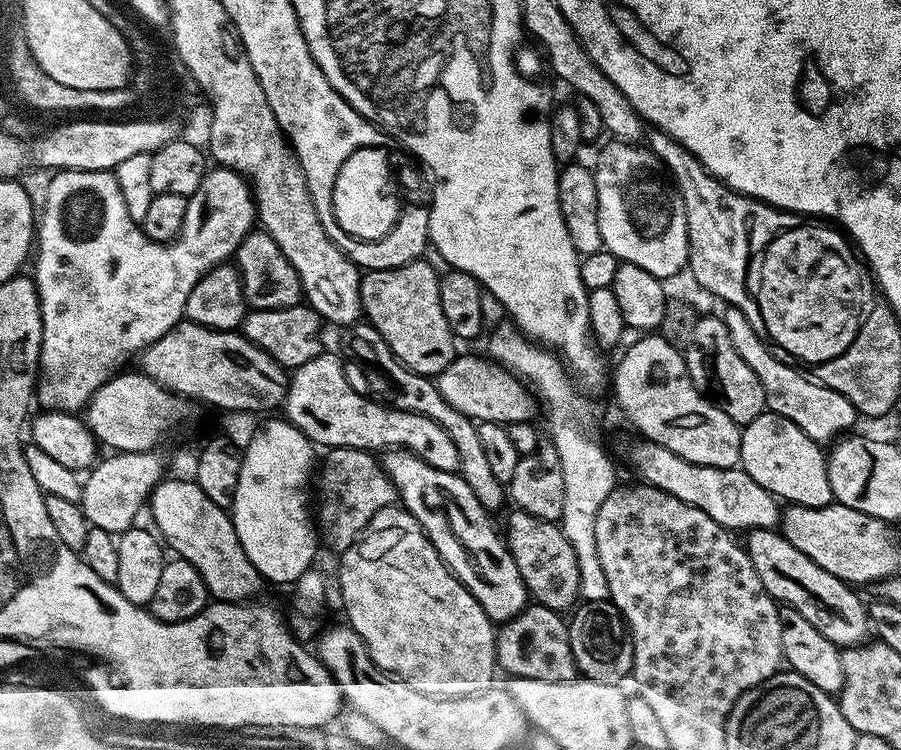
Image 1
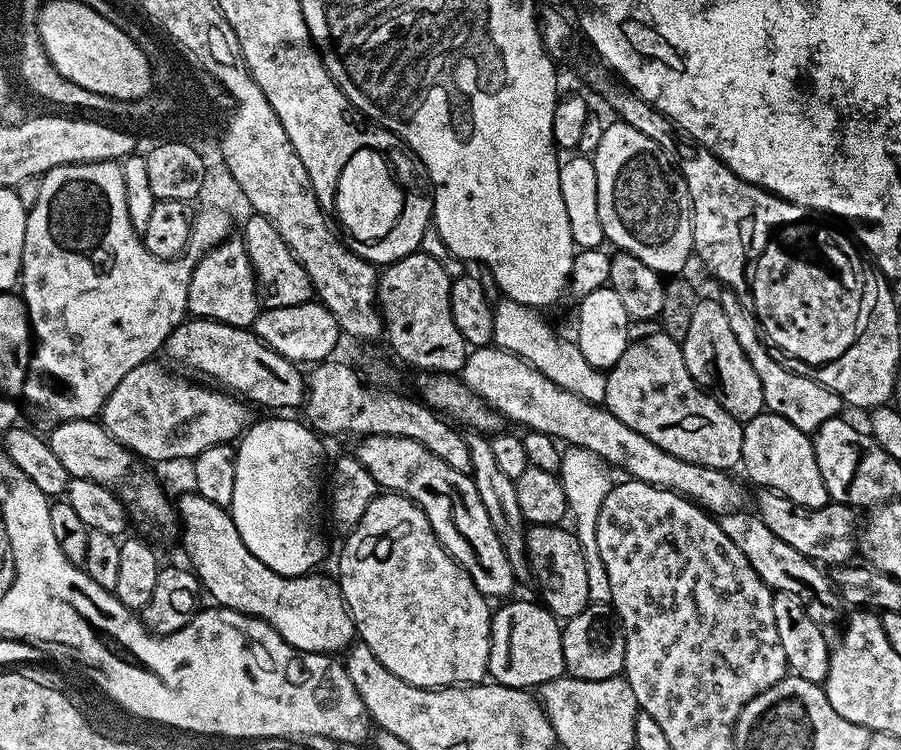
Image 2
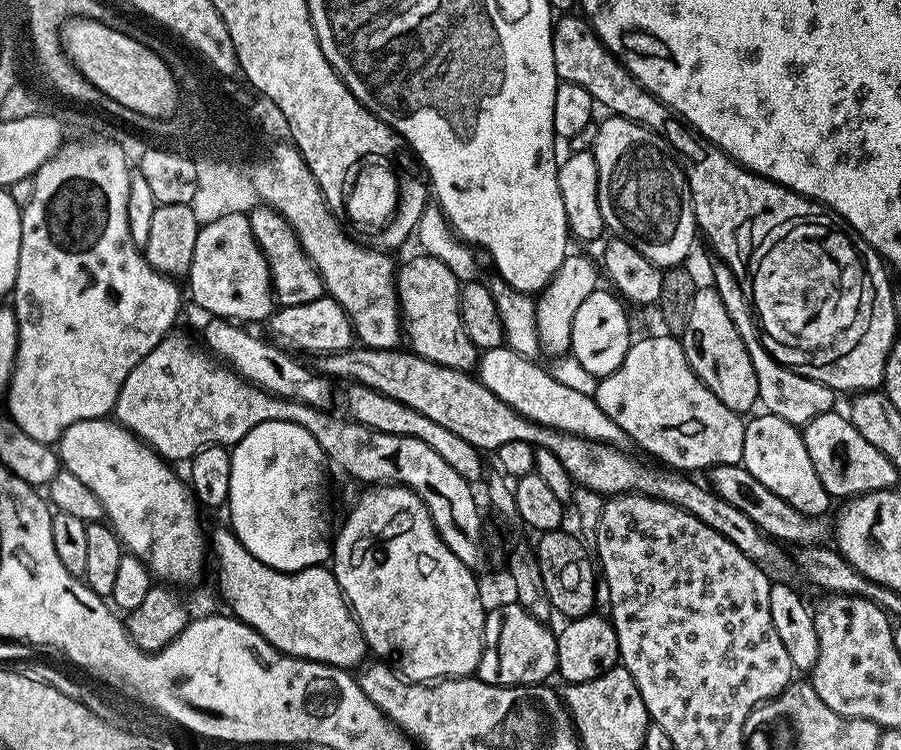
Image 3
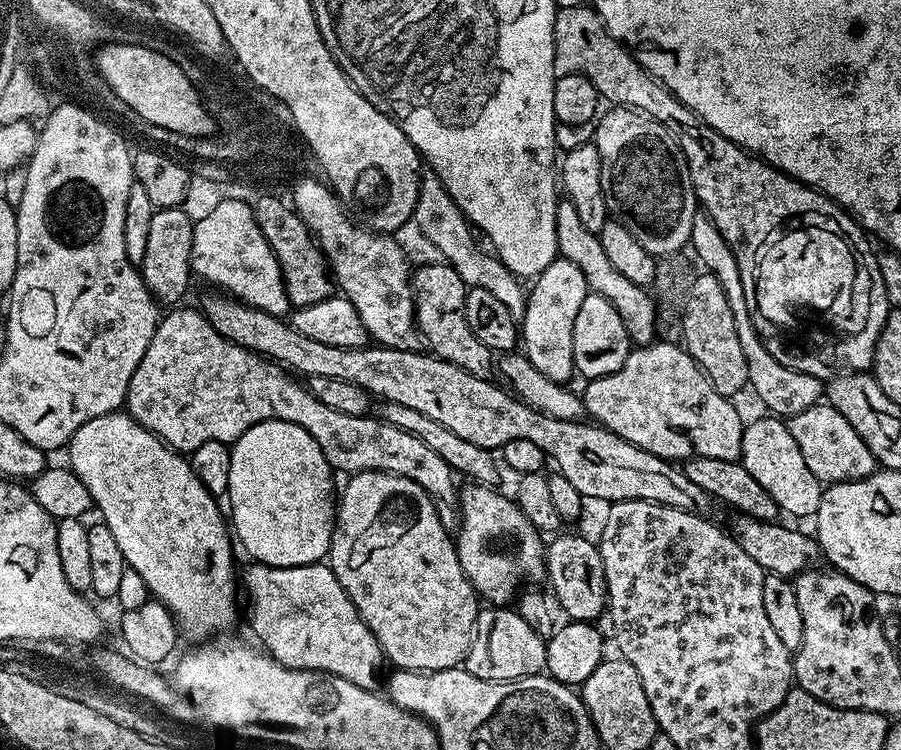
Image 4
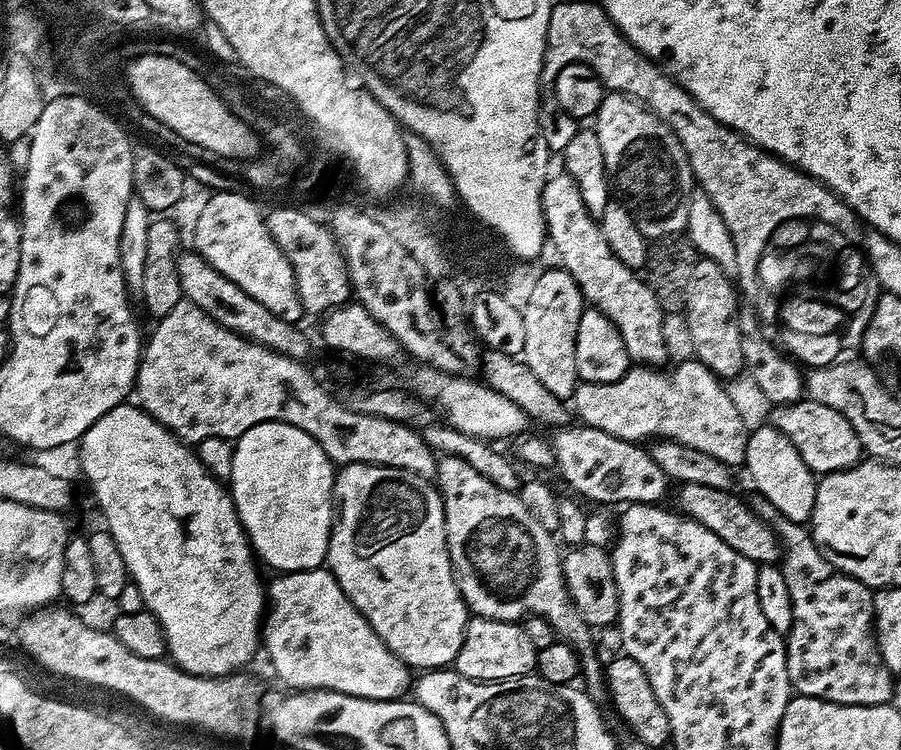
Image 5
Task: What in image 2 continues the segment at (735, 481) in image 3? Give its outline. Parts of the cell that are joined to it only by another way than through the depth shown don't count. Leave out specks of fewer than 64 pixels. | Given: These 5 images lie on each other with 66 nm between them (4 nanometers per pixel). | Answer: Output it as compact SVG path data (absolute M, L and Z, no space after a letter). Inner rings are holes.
M757 487L755 491L756 515L762 518L762 522L766 522L766 526L770 526L771 532L782 538L782 542L794 546L794 550L798 550L798 554L802 554L807 560L817 561L824 566L839 566L849 563L857 555L857 513L848 505L829 502L821 508L807 508L769 488Z

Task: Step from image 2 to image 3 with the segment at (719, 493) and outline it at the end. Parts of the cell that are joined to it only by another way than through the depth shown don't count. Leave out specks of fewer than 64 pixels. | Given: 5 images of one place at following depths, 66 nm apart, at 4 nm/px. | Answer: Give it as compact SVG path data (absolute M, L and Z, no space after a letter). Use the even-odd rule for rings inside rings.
M507 346L486 348L478 356L478 379L482 386L486 386L486 390L498 394L498 398L502 398L506 406L518 410L518 414L542 426L594 442L612 444L616 448L624 448L629 443L622 426L618 426L614 418L606 418L595 395L587 396L578 390L570 390L570 386L562 386L562 382L558 382L558 378L554 378L545 365L543 368L536 363L540 362L518 354Z

